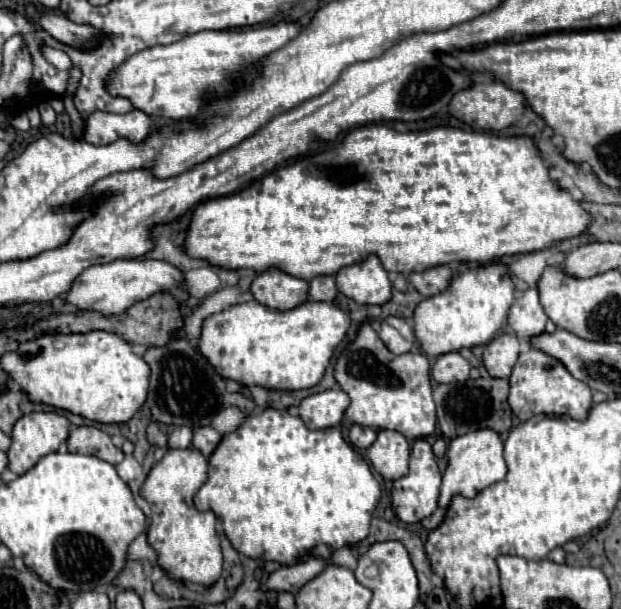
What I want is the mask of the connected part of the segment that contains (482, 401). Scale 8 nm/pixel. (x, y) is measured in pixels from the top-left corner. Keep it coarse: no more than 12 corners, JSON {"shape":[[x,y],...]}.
{"shape":[[508,379],[436,385],[444,437],[512,425]]}

